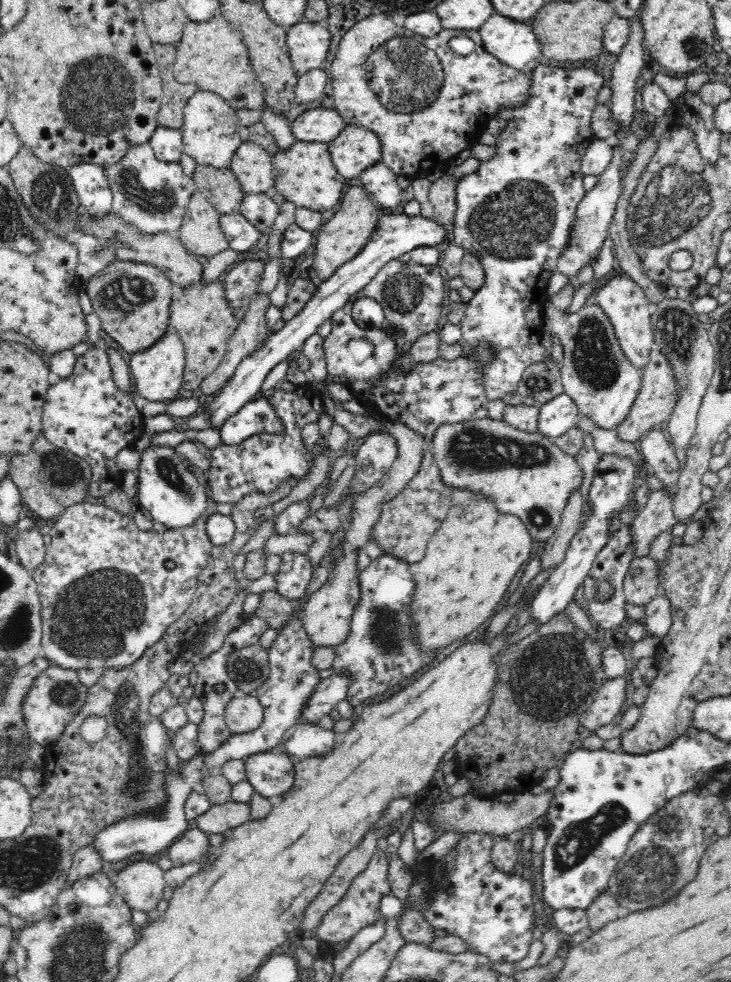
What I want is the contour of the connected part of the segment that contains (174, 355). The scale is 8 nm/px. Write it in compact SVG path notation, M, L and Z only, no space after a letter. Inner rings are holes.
M171 329L165 332L160 340L150 348L141 350L131 356L129 367L136 390L147 402L168 402L179 398L178 390L182 388L185 350L179 336Z

